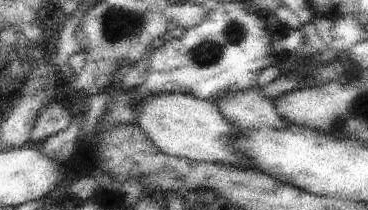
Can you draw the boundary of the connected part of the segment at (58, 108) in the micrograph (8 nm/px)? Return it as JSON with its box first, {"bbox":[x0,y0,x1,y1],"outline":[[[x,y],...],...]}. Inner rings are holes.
{"bbox":[32,102,72,145],"outline":[[[52,102],[45,108],[42,108],[42,112],[38,114],[36,122],[34,122],[34,128],[32,128],[32,142],[40,145],[45,142],[49,137],[55,136],[60,131],[66,130],[70,126],[72,120],[72,114],[68,112],[62,104],[58,102]]]}

